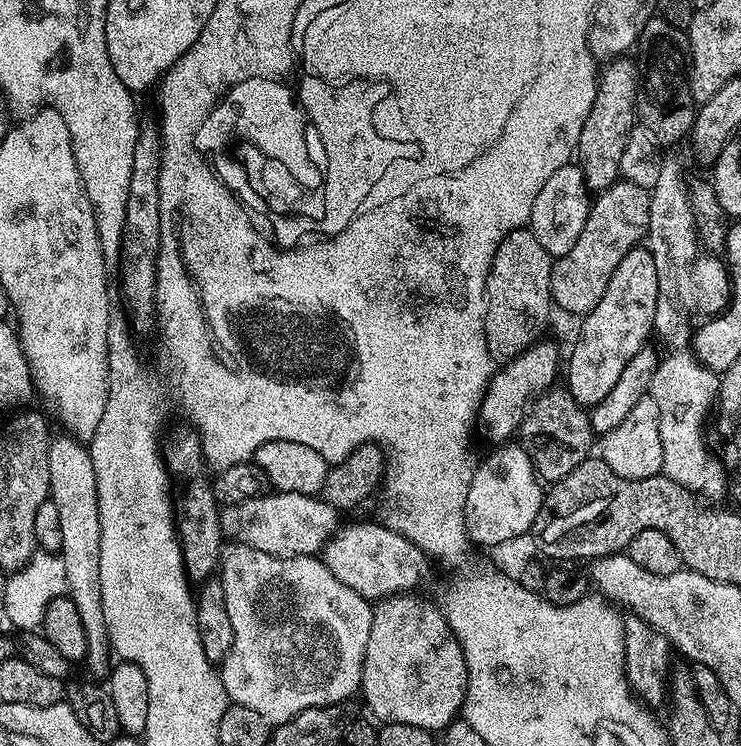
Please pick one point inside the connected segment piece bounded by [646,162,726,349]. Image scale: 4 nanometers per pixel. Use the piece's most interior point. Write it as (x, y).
(684, 273)

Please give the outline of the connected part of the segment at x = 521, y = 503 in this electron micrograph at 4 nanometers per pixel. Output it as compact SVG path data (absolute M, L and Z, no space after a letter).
M508 442L497 448L500 449L493 456L486 457L481 466L479 464L473 471L466 494L464 521L473 545L493 546L516 535L531 533L544 505L545 489L529 449L524 446L519 448L516 442Z

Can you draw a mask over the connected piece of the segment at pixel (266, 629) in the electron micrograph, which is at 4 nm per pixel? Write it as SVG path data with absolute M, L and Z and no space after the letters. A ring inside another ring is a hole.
M236 546L233 552L223 557L222 567L219 569L218 578L223 582L226 590L226 611L230 614L230 626L234 626L234 642L228 651L228 657L222 661L219 669L220 680L224 683L224 689L232 704L241 704L254 714L261 716L269 726L290 722L302 710L311 708L324 708L327 704L344 704L352 695L361 691L360 679L364 669L364 655L366 654L366 642L370 642L370 626L372 625L373 605L364 597L359 596L350 586L338 582L334 574L324 565L323 559L316 556L286 556L277 558L268 556L265 552L259 552L253 548Z

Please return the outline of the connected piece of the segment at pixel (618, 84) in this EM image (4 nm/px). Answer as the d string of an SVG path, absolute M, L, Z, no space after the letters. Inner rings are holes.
M617 58L607 65L604 73L599 73L598 83L595 85L596 96L591 97L592 105L588 117L584 119L582 134L576 139L575 155L578 166L584 172L584 181L589 189L603 190L617 183L619 162L627 138L634 131L636 119L636 85L638 73L635 63L628 58Z

